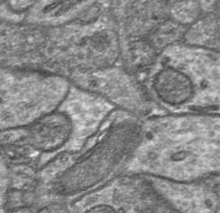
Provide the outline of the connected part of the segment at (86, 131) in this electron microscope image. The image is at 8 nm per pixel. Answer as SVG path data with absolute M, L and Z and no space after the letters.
M71 83L67 96L55 111L69 118L71 123L69 137L52 151L35 152L35 168L41 169L62 153L79 152L88 138L98 131L107 115L116 108L117 106L106 97L82 90Z

